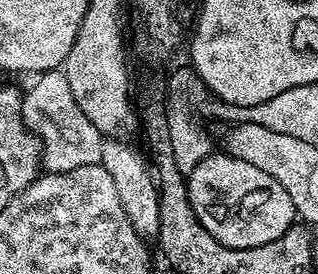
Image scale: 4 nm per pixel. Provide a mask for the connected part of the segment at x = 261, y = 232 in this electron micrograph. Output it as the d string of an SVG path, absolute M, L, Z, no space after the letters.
M230 154L203 157L187 176L187 193L195 216L217 242L230 248L265 246L296 223L297 213L290 194L265 170Z

